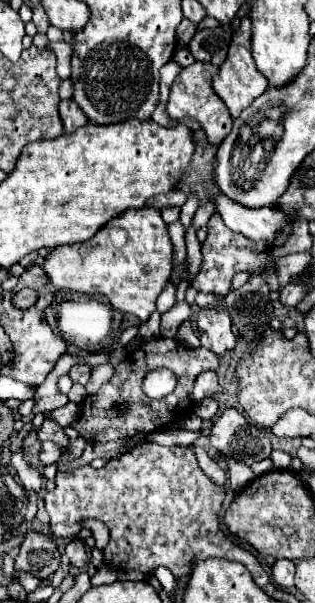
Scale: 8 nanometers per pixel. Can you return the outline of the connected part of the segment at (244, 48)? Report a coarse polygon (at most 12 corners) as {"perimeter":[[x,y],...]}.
{"perimeter":[[241,20],[213,90],[233,118],[267,90]]}

